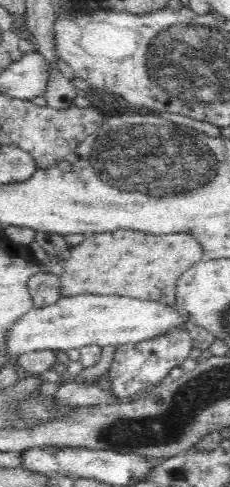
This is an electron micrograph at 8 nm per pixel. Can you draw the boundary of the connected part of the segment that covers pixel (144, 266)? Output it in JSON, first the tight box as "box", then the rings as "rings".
{"box":[58,229,201,302],"rings":[[[121,229],[110,233],[91,233],[64,258],[63,273],[58,276],[58,297],[117,295],[174,302],[178,296],[179,278],[201,261],[199,242],[187,234],[149,236]]]}

